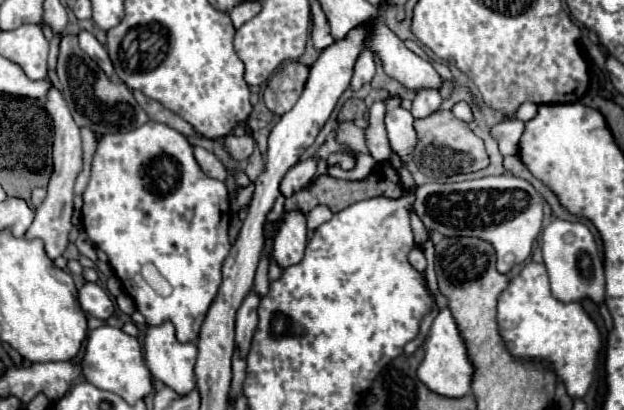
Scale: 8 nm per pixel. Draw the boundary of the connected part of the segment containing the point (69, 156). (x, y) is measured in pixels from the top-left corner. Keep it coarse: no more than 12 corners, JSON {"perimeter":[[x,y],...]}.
{"perimeter":[[51,85],[53,175],[27,239],[51,259],[67,249],[73,185],[83,167],[79,127]]}

